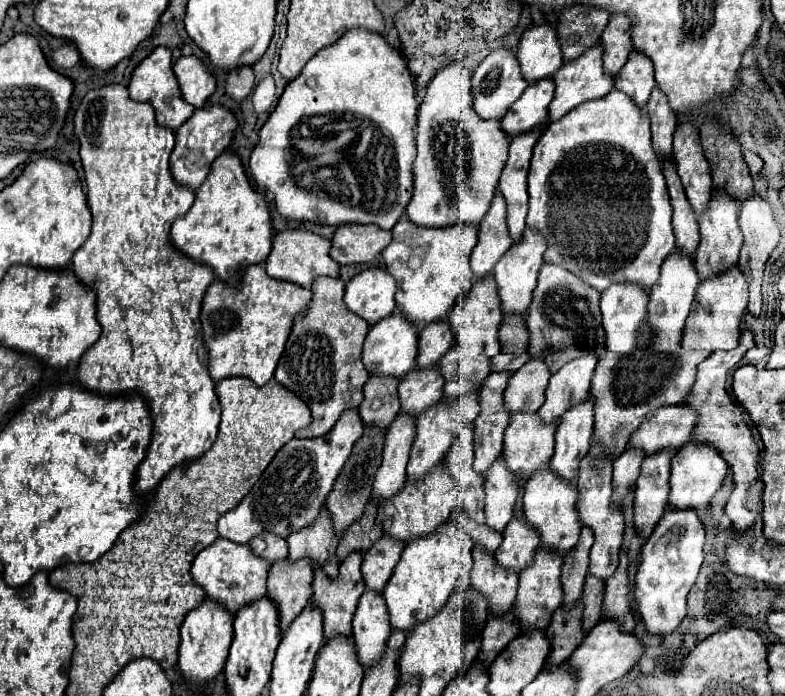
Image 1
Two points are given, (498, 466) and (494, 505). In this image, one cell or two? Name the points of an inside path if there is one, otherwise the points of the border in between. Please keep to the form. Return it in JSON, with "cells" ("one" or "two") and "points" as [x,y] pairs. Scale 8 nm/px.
{"cells":"one","points":[[499,497]]}

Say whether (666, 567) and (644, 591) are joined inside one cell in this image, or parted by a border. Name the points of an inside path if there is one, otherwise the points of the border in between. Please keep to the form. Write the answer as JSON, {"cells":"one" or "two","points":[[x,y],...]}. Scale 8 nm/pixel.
{"cells":"one","points":[[659,590]]}

